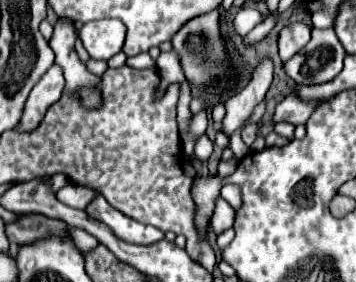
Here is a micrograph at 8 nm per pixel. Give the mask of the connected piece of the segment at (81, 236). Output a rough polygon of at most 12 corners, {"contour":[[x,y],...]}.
{"contour":[[70,229],[78,249],[92,251],[98,239],[86,231]]}

